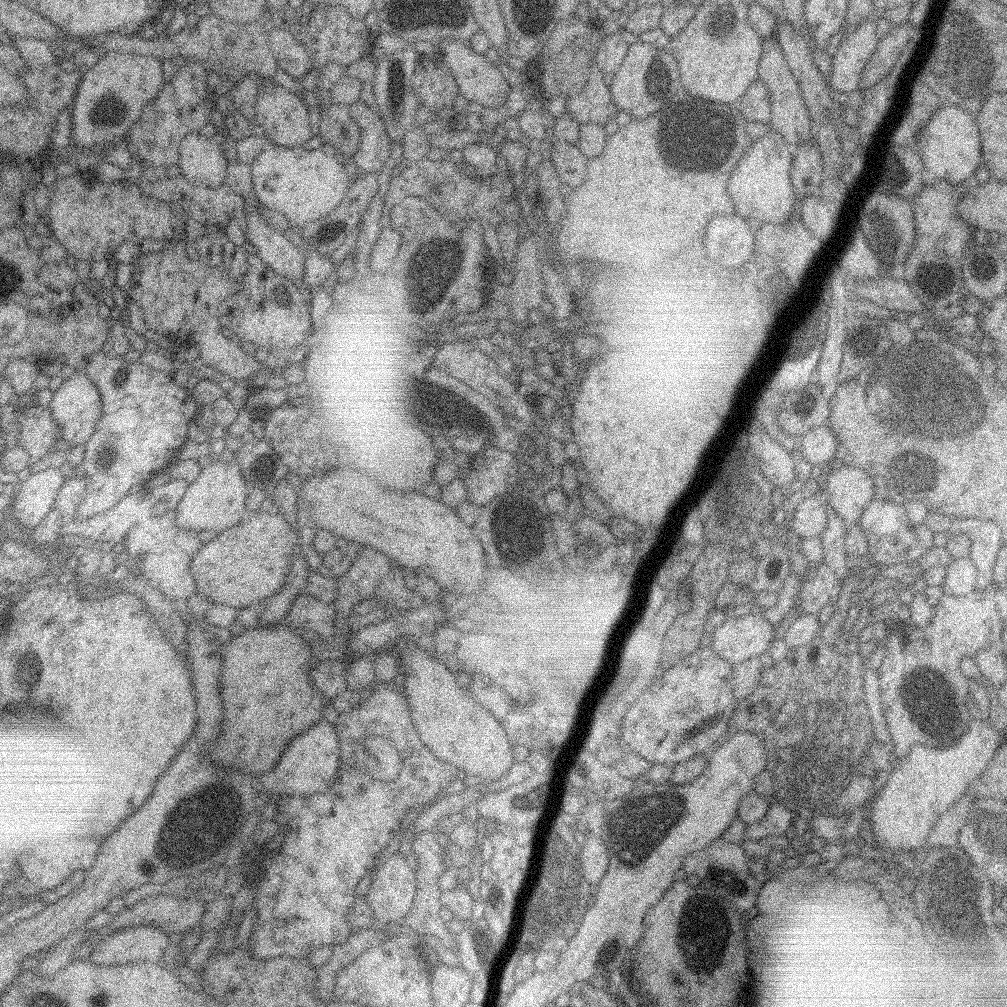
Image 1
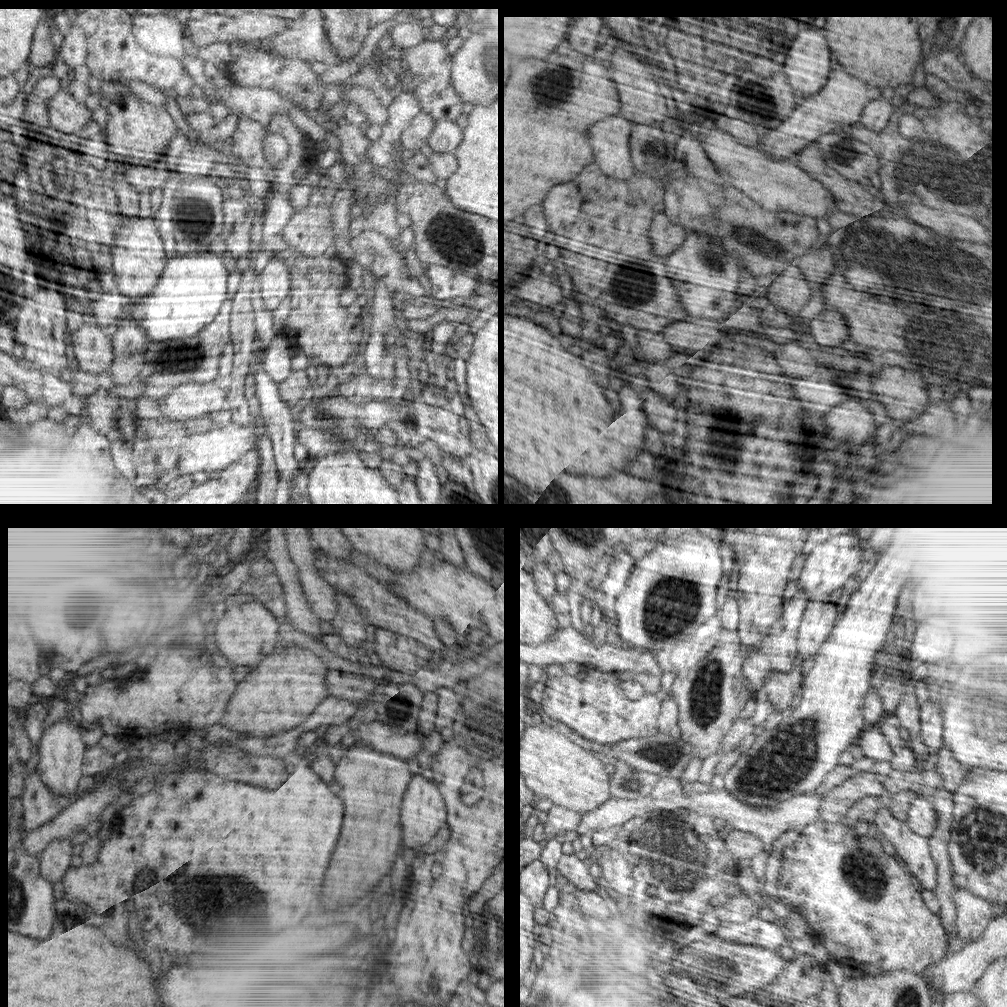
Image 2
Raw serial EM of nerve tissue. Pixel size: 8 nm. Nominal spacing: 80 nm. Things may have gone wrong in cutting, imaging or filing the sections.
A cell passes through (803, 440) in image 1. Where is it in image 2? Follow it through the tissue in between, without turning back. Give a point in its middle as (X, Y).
(829, 329)

